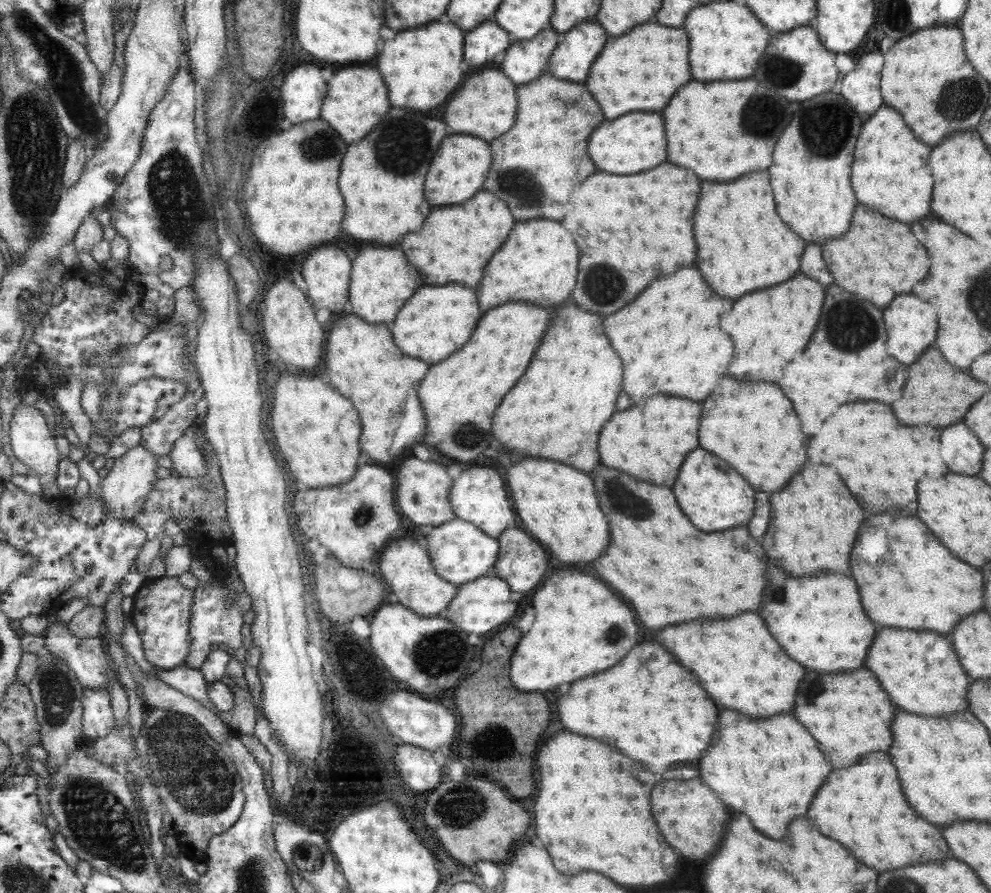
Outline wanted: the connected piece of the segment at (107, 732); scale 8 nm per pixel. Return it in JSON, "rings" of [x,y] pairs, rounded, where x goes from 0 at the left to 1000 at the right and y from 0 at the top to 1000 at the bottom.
{"rings":[[[86,769],[85,822],[93,829],[111,824],[118,813],[114,779],[109,772]]]}

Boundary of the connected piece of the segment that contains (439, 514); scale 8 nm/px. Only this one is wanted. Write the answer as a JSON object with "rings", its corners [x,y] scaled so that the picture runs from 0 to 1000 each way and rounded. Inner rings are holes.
{"rings":[[[412,513],[408,520],[402,522],[400,529],[402,550],[400,560],[403,561],[404,573],[410,582],[416,582],[422,589],[444,589],[446,586],[458,582],[458,568],[454,563],[456,550],[456,535],[452,533],[450,524],[440,517],[426,517],[422,513]]]}

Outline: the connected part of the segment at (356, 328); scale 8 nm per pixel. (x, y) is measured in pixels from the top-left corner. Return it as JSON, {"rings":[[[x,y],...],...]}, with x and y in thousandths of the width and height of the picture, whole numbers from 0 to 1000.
{"rings":[[[353,351],[351,356],[335,361],[333,390],[329,390],[327,399],[331,426],[347,443],[355,443],[359,457],[363,457],[363,466],[367,466],[367,506],[383,517],[404,513],[406,504],[410,508],[410,499],[400,497],[400,486],[406,488],[406,479],[410,479],[412,495],[426,495],[430,484],[427,452],[420,437],[432,417],[432,408],[406,396],[398,383],[387,363],[371,363]]]}

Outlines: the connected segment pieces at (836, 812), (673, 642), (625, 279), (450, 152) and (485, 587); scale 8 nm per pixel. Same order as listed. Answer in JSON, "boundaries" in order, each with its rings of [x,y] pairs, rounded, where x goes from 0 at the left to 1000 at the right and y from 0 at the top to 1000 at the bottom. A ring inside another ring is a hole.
{"boundaries":[[[[880,842],[864,858],[840,865],[840,873],[827,882],[827,891],[823,891],[823,900],[819,900],[819,909],[815,909],[815,914],[823,918],[823,927],[827,927],[831,936],[848,941],[848,945],[860,950],[860,954],[868,959],[876,972],[884,972],[886,976],[910,972],[912,968],[928,968],[928,963],[936,965],[962,959],[960,948],[955,947],[956,942],[951,938],[951,932],[930,918],[916,903],[904,860],[892,842]],[[936,927],[947,934],[936,934]]],[[[763,685],[731,694],[680,699],[678,703],[670,703],[670,708],[662,708],[660,717],[664,721],[674,721],[674,726],[710,761],[710,770],[718,775],[718,784],[727,788],[727,795],[735,793],[745,795],[751,802],[775,804],[801,793],[801,779],[805,764],[811,757],[811,748],[793,735]]],[[[666,184],[666,188],[640,197],[603,193],[589,202],[589,206],[581,211],[581,219],[577,219],[577,237],[565,249],[569,255],[577,255],[577,260],[581,260],[585,282],[589,282],[589,287],[585,287],[585,318],[581,318],[581,327],[577,327],[579,338],[605,354],[618,352],[638,338],[664,309],[686,302],[686,291],[690,298],[698,296],[698,289],[702,289],[698,240],[704,228],[704,219],[706,202],[702,195],[682,184]]],[[[466,150],[454,152],[452,157],[448,157],[444,172],[436,181],[436,193],[432,195],[432,224],[436,224],[436,228],[440,231],[464,228],[474,224],[488,206],[494,186],[496,186],[496,177],[494,177],[492,159]]],[[[497,643],[488,644],[475,653],[465,654],[462,656],[462,665],[446,689],[472,710],[492,710],[503,701],[507,701],[509,697],[513,697],[523,681],[519,674],[515,674],[513,655],[510,649]]]]}

